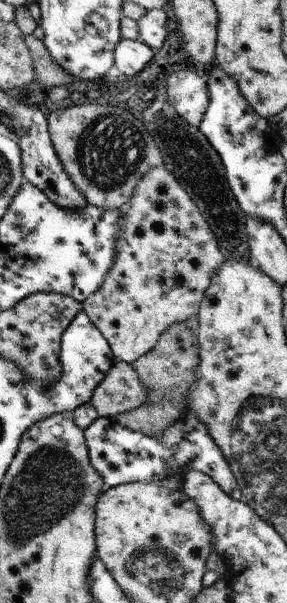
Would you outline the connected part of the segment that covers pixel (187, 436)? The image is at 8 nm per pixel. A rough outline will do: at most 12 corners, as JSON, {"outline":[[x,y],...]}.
{"outline":[[185,413],[158,438],[113,418],[84,431],[103,491],[211,477],[241,489],[205,425]]}

